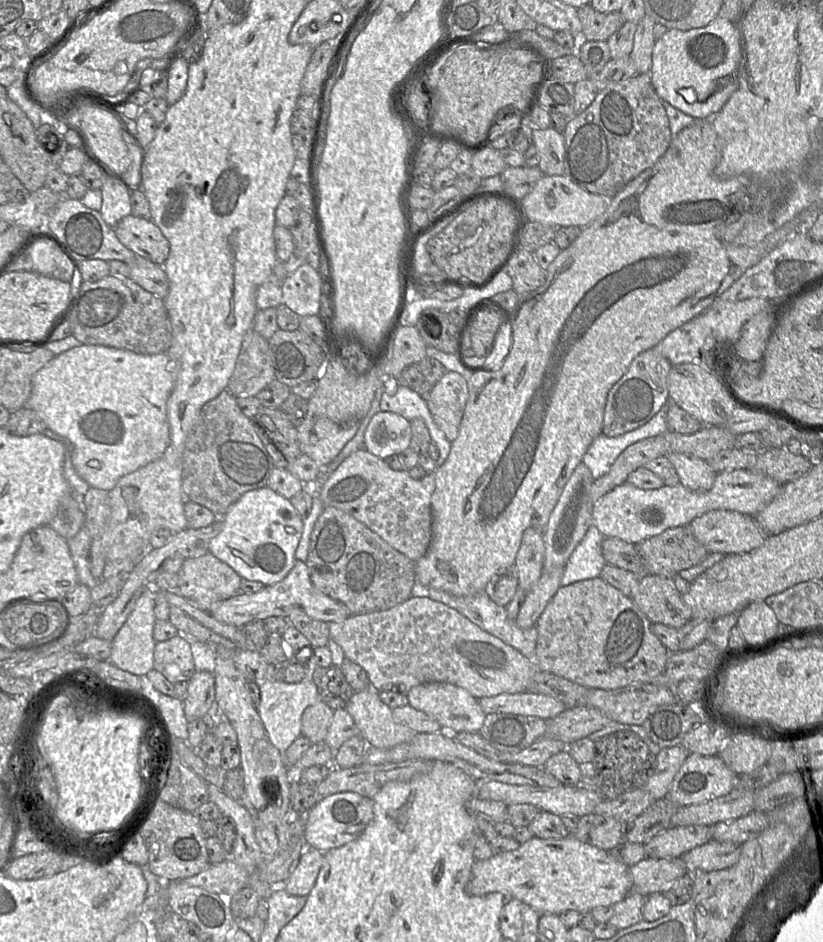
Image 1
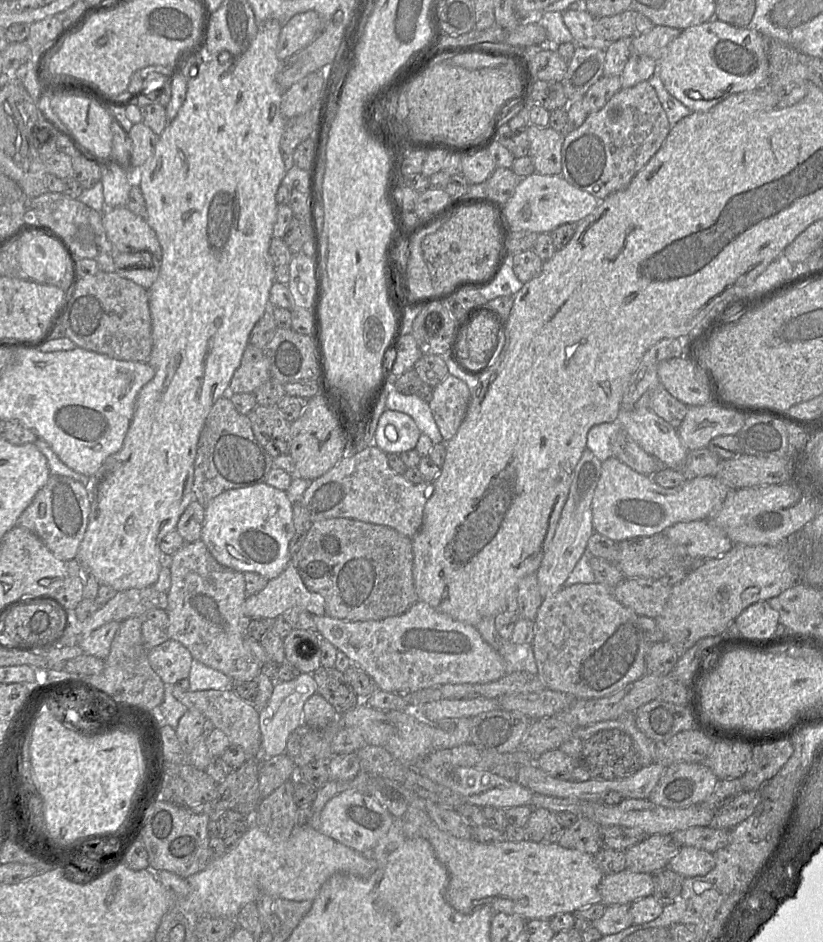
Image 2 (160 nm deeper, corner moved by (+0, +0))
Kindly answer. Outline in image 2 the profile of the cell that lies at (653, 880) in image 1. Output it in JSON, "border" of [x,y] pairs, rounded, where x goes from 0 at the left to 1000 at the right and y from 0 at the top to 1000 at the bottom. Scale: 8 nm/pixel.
{"border":[[[758,923],[751,927],[735,928],[728,938],[730,959],[736,962],[767,960],[795,947],[795,930],[789,927]]]}

